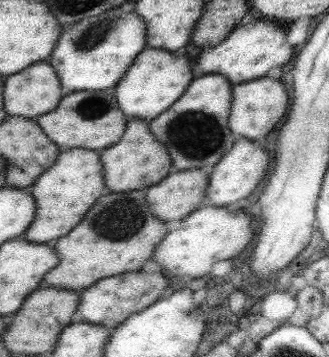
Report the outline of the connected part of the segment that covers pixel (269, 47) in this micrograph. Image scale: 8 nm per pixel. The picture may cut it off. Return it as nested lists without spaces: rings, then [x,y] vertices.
[[[254,20],[250,24],[243,24],[242,26],[236,26],[236,28],[227,36],[227,39],[223,40],[221,44],[208,49],[194,51],[193,70],[195,75],[199,75],[199,70],[203,74],[217,73],[226,76],[230,80],[232,85],[237,82],[245,82],[245,80],[253,80],[253,78],[259,78],[259,76],[265,76],[271,68],[275,66],[285,66],[289,60],[294,59],[295,50],[291,44],[287,44],[287,28],[288,25],[275,24],[273,20]]]

